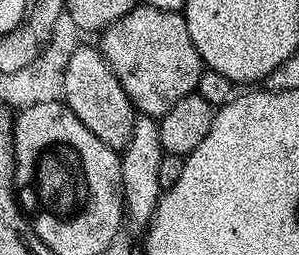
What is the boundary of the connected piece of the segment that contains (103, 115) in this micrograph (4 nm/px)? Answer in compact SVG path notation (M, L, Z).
M79 44L69 57L64 70L62 101L67 103L73 116L77 116L81 124L85 124L85 128L89 128L89 132L93 132L93 136L101 140L101 144L117 152L129 144L137 111L125 88L121 88L117 76L103 59L103 54L94 45Z

